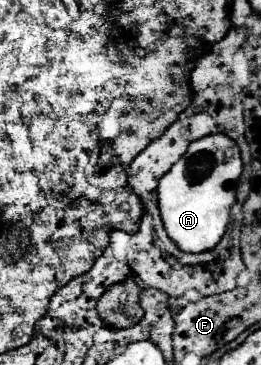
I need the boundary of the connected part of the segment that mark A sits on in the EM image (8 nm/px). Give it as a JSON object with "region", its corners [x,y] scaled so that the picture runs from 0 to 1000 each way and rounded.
{"region":[[[805,367],[789,378],[743,384],[713,422],[613,488],[605,499],[605,570],[628,608],[628,625],[651,647],[651,658],[697,685],[697,690],[789,690],[820,685],[820,674],[851,658],[866,619],[881,608],[881,570],[904,548],[904,504],[927,477],[927,438],[920,411],[889,378],[866,378],[866,367]]]}

